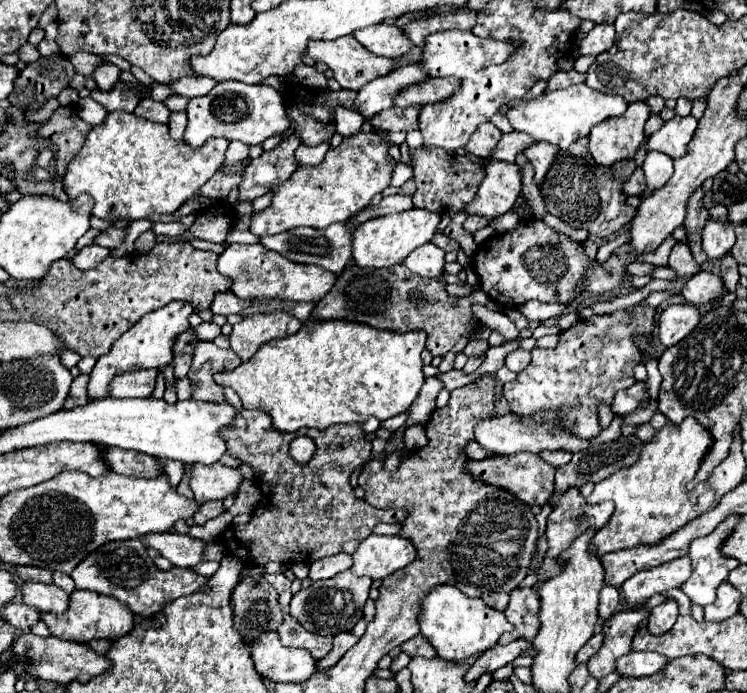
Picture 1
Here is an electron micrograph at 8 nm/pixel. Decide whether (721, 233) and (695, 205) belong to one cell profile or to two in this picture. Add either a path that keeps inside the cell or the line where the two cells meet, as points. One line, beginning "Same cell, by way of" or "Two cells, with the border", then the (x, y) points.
Two cells, with the border (708, 220), (701, 234), (702, 249), (703, 252), (707, 254), (708, 260)

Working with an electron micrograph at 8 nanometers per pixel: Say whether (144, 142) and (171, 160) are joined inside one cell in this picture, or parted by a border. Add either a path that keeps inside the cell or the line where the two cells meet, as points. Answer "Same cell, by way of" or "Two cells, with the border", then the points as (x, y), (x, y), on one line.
Same cell, by way of (157, 156)

